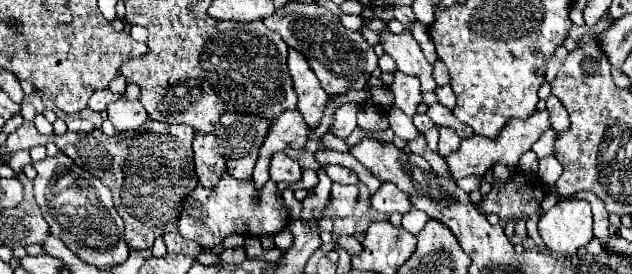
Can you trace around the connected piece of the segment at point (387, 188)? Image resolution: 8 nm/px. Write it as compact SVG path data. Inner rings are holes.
M384 181L384 183L380 185L380 189L378 189L376 193L372 193L370 201L372 201L372 207L374 207L376 211L386 213L386 215L390 215L390 213L402 213L402 215L404 215L406 211L412 209L412 203L410 203L408 195L404 195L404 193L402 193L394 183L390 183L390 181Z

